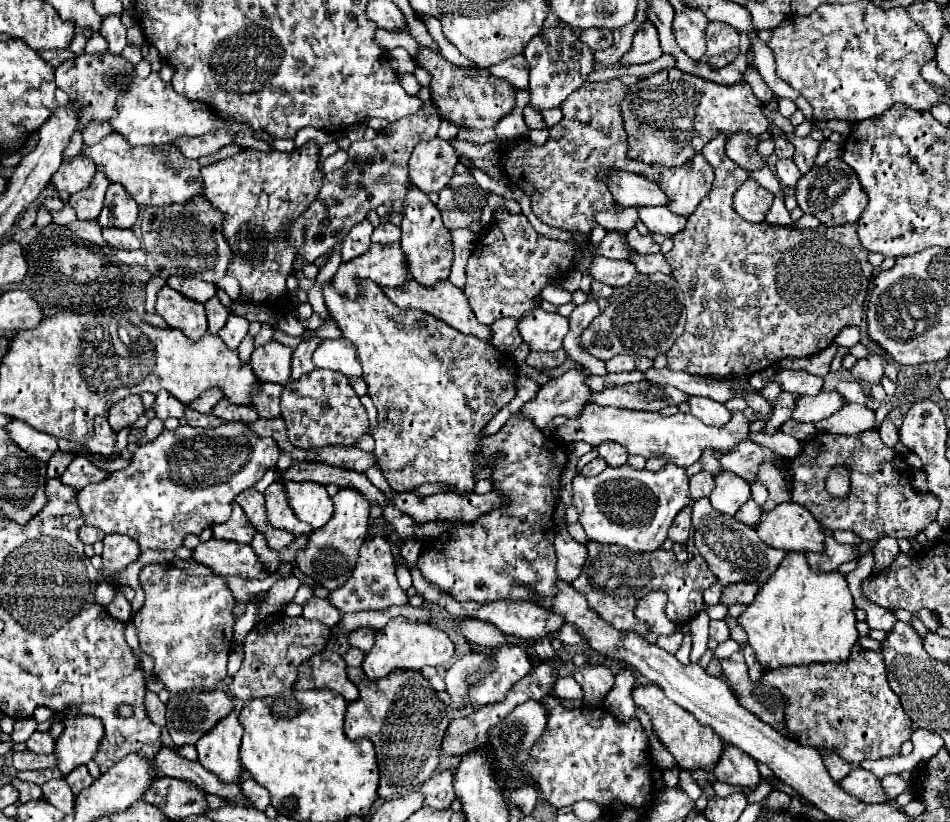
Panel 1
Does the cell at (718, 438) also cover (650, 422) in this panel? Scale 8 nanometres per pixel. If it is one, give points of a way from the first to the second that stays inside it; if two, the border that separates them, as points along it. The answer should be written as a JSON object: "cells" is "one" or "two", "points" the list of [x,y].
{"cells":"one","points":[[683,430]]}

